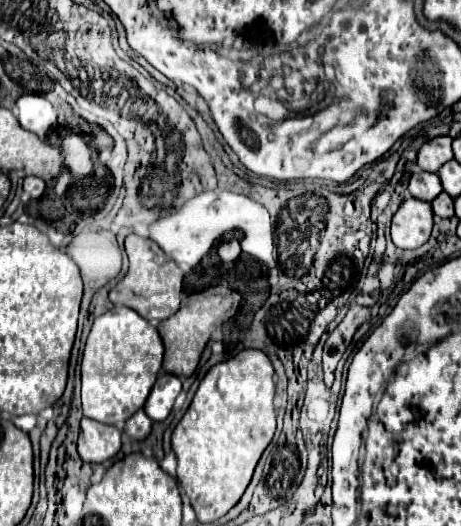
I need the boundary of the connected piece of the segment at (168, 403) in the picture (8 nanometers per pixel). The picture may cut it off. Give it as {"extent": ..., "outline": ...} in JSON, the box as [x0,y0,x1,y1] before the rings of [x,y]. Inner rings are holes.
{"extent":[145,372,181,420],"outline":[[[163,372],[157,378],[157,382],[155,382],[155,386],[153,386],[153,390],[145,402],[147,416],[151,420],[165,420],[169,416],[179,392],[181,392],[179,378],[175,374]]]}

